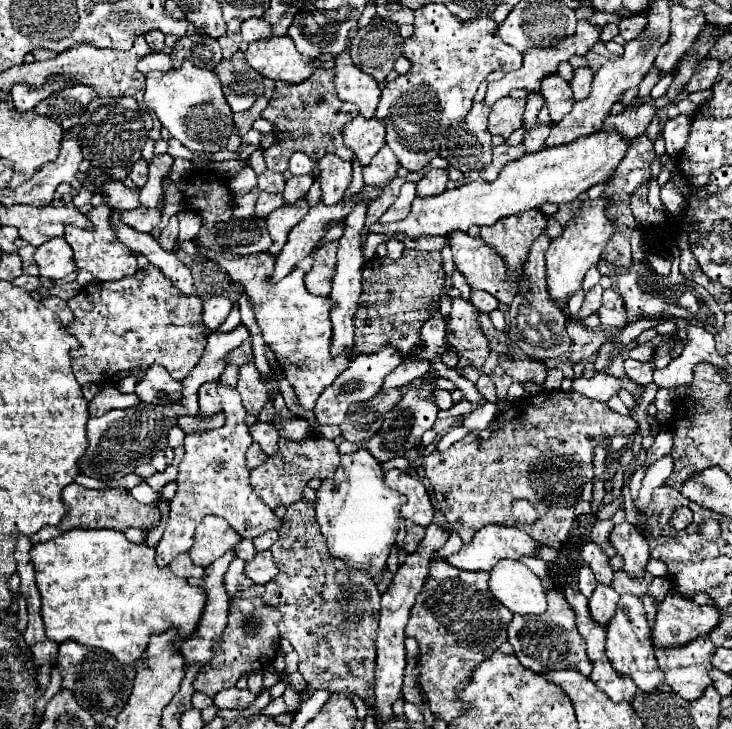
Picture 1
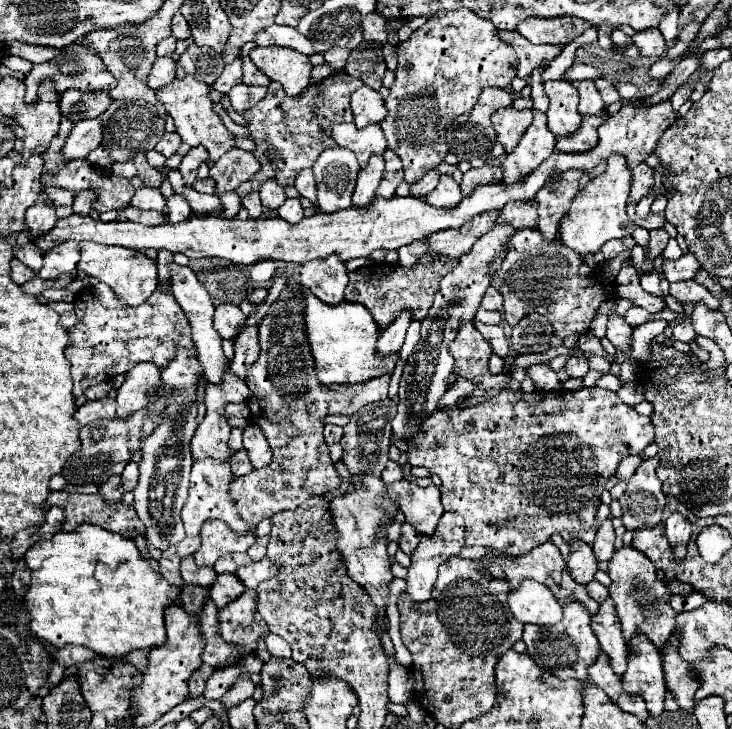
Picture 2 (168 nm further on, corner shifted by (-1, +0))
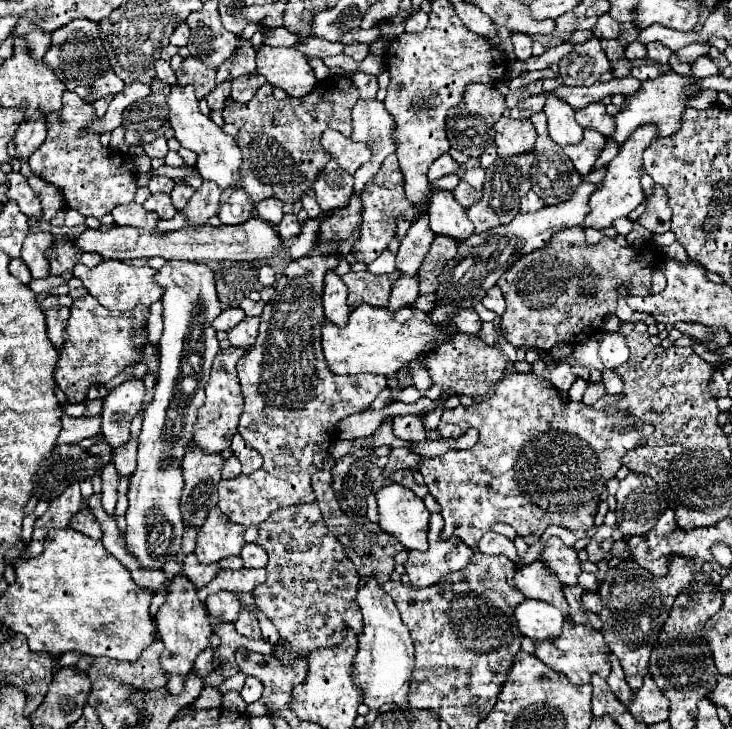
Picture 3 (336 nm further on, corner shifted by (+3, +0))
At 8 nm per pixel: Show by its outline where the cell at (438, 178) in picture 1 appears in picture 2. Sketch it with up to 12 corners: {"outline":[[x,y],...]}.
{"outline":[[449,174],[425,196],[435,208],[453,208],[463,194]]}

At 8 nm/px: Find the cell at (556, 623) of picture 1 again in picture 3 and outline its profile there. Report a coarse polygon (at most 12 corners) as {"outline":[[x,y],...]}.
{"outline":[[565,622],[535,654],[575,686],[611,664],[603,634]]}

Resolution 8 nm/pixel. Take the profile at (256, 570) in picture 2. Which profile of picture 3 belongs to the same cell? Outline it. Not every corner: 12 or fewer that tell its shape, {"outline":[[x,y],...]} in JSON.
{"outline":[[221,570],[199,598],[221,590],[233,594],[253,592],[265,582],[267,570]]}

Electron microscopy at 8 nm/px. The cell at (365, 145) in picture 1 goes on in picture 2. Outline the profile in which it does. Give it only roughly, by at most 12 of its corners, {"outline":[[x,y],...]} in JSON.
{"outline":[[335,124],[337,146],[355,152],[361,168],[387,142],[379,124],[361,130]]}

